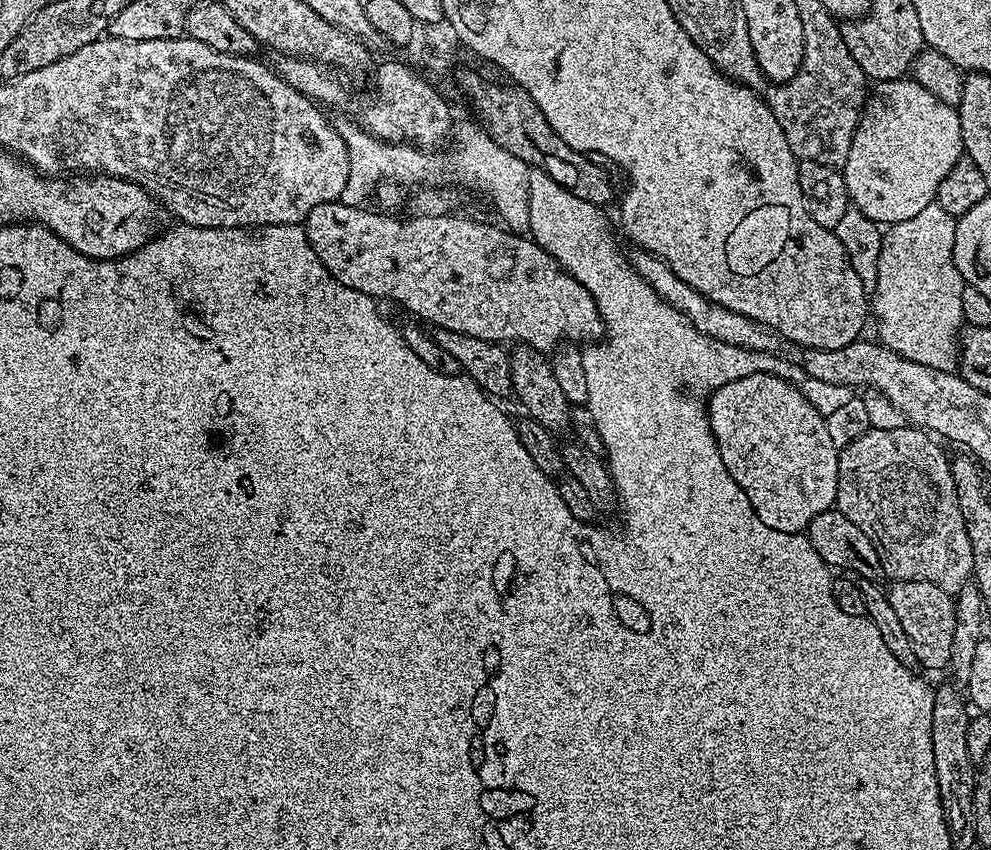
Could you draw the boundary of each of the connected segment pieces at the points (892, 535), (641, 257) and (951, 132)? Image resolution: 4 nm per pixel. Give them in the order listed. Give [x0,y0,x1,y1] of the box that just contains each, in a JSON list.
[[834,426,972,594],[630,250,782,353],[842,78,963,226]]

